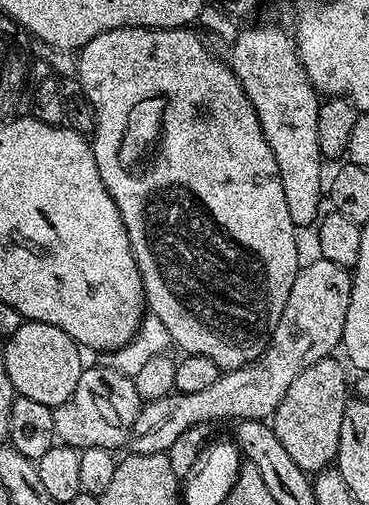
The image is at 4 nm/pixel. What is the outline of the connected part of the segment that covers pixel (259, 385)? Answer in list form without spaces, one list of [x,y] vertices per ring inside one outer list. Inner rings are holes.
[[[313,259],[313,263],[305,262],[294,277],[290,297],[286,297],[286,309],[282,309],[278,325],[268,336],[268,347],[255,364],[221,374],[214,385],[198,393],[173,393],[145,402],[128,437],[131,454],[166,453],[186,429],[199,423],[215,424],[215,419],[271,420],[282,397],[286,397],[286,389],[290,389],[290,381],[294,381],[298,373],[310,369],[310,365],[329,358],[332,350],[341,346],[346,309],[350,309],[352,277],[349,268],[334,265],[334,261]]]

